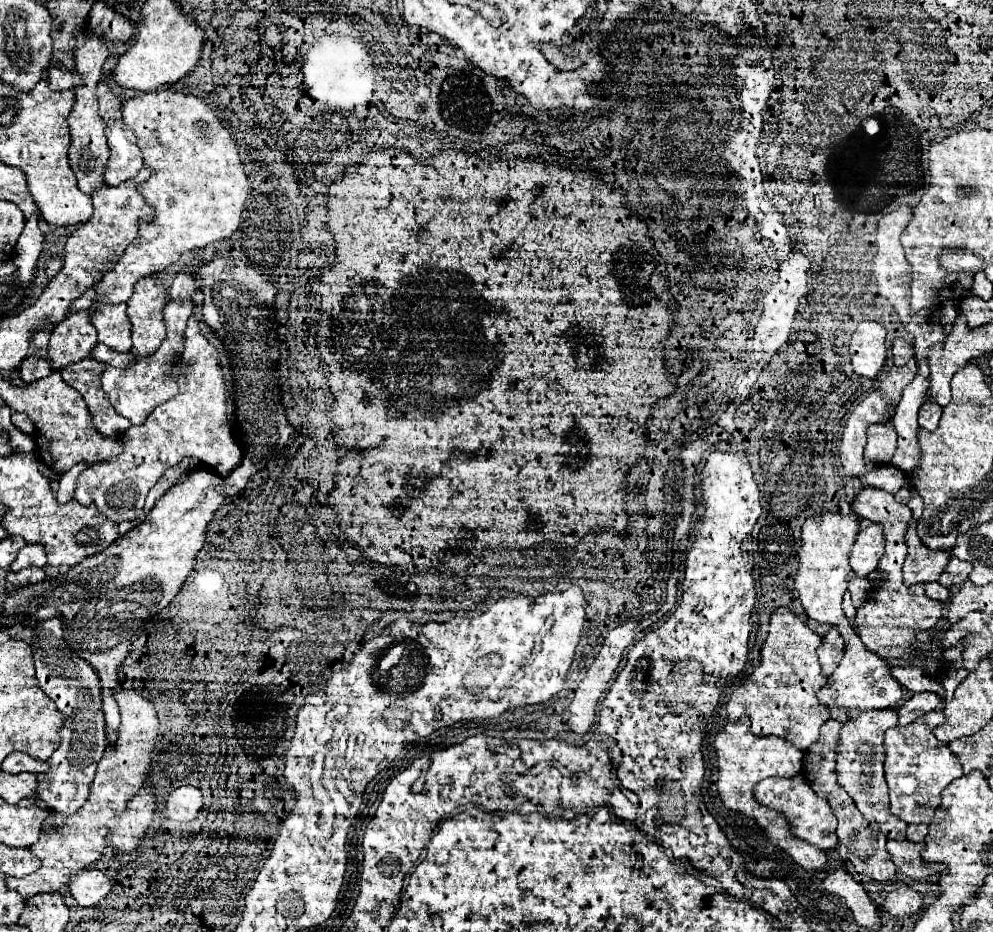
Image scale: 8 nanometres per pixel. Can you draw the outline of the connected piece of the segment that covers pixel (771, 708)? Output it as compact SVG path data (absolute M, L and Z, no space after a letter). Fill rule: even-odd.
M780 607L770 617L768 639L762 647L760 665L732 693L726 709L734 723L742 715L750 717L754 735L776 735L800 751L818 739L820 727L830 719L830 709L818 701L818 691L826 685L826 677L818 663L818 633L808 629L792 611Z

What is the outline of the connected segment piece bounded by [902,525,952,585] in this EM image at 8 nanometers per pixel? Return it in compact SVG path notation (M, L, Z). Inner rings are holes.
M910 525L908 535L908 557L904 561L904 581L908 585L912 583L928 583L938 581L942 575L942 569L946 569L952 553L946 549L930 549L922 545L920 537L916 535L916 527Z

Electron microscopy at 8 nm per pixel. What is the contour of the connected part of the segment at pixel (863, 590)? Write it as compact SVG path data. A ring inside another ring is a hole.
M852 577L848 583L848 591L852 593L852 603L854 607L860 607L866 601L868 591L872 589L872 583L868 577Z

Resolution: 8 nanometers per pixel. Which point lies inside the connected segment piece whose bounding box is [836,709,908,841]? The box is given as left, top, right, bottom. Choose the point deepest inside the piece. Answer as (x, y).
(860, 764)

